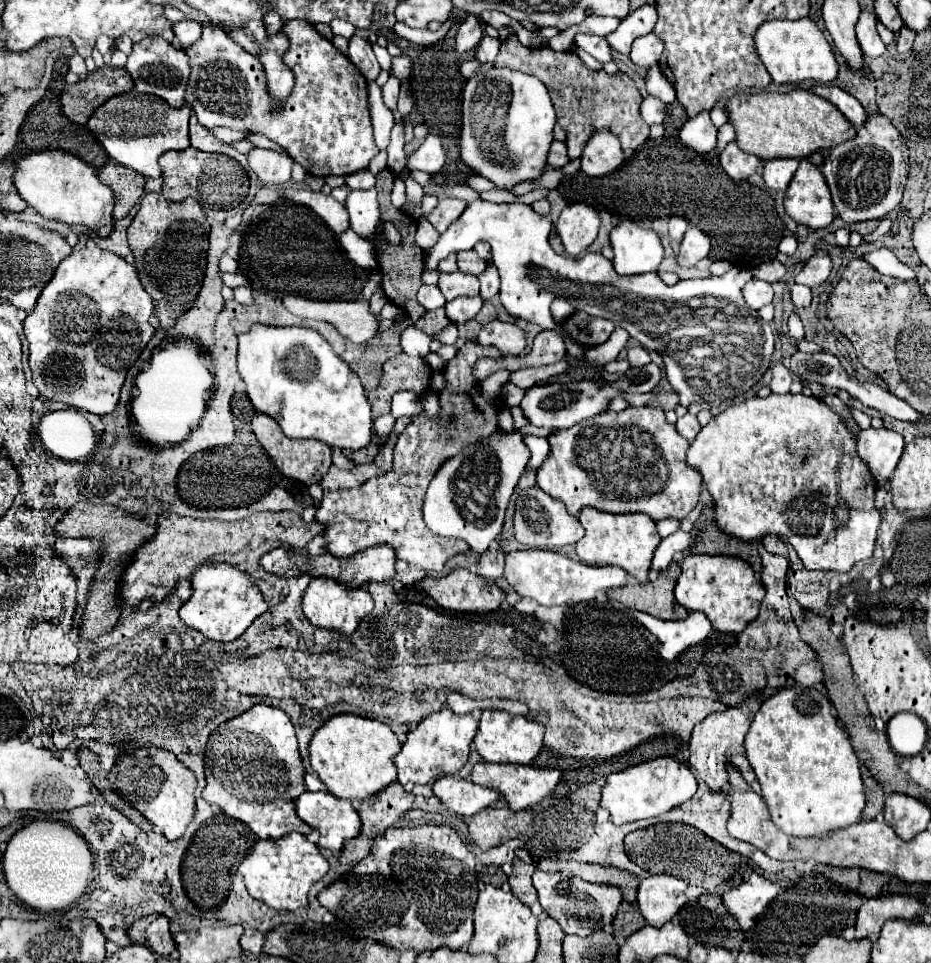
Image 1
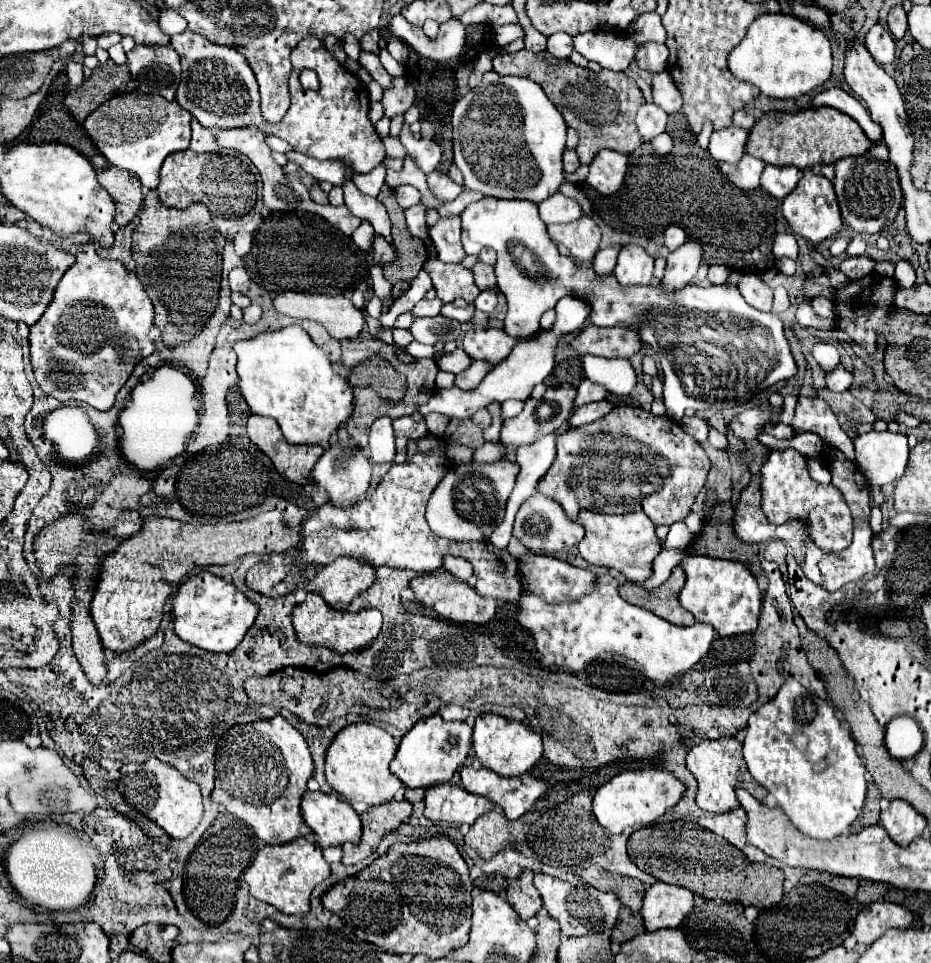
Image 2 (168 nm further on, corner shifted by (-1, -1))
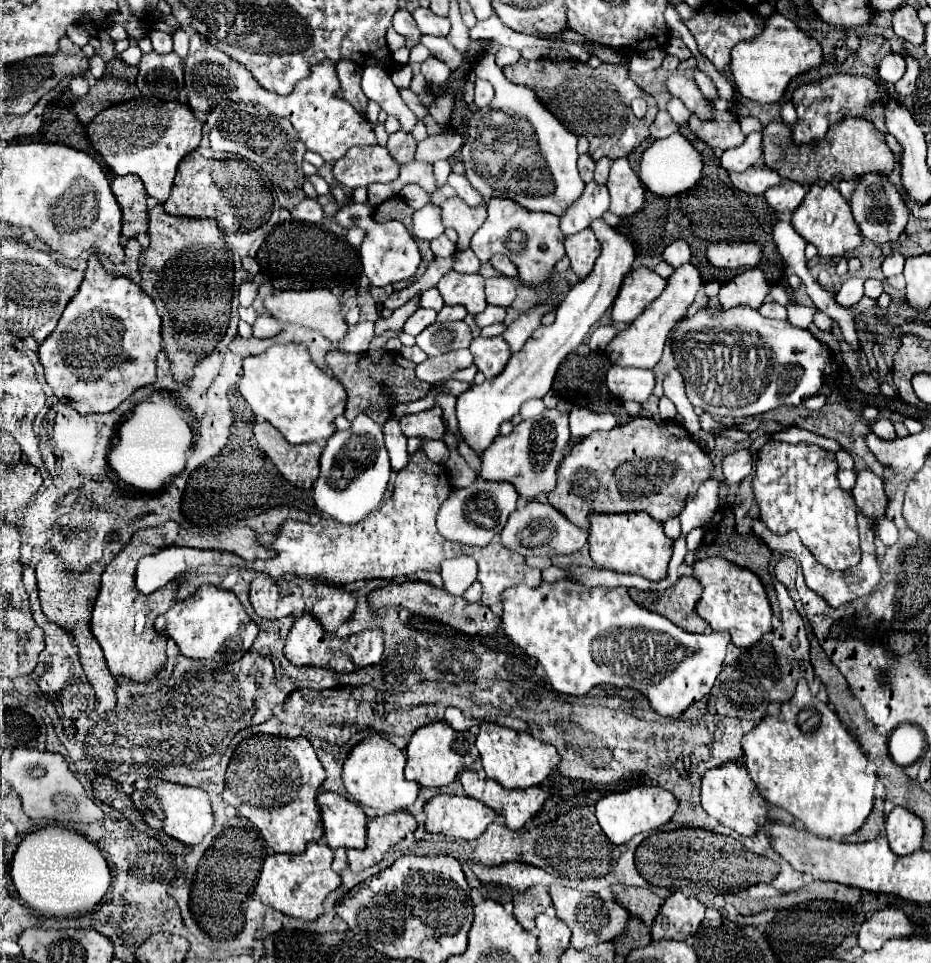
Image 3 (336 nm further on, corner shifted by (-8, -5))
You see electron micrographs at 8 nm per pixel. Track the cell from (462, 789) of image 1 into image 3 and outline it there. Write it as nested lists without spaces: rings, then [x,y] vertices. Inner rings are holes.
[[[437,794],[425,804],[427,832],[449,838],[477,840],[485,828],[495,820],[495,810],[469,796]]]

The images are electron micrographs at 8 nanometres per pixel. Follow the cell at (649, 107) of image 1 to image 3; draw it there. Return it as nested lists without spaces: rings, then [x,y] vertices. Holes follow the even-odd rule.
[[[661,110],[659,114],[657,114],[657,118],[655,118],[655,122],[651,124],[651,138],[653,140],[657,140],[657,138],[667,138],[669,134],[673,134],[673,132],[677,132],[679,128],[677,128],[677,124],[671,120],[671,116],[665,112],[665,110]]]

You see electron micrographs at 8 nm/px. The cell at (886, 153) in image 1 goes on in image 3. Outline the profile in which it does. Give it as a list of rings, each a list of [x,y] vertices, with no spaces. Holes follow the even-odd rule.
[[[877,174],[863,176],[857,182],[857,190],[851,198],[851,208],[853,208],[853,218],[855,218],[861,234],[875,244],[895,242],[903,234],[905,224],[909,220],[909,208],[887,176],[877,176]]]

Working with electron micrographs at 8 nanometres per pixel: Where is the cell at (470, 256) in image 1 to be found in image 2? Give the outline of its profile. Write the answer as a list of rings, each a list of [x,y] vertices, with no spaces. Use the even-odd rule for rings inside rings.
[[[476,262],[472,268],[474,280],[478,284],[480,290],[488,290],[488,288],[496,288],[496,276],[494,276],[494,268],[484,264],[484,262]]]

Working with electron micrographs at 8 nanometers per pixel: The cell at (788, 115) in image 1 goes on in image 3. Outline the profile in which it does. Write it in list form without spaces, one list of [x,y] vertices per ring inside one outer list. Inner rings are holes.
[[[845,118],[841,124],[833,124],[827,138],[813,142],[813,146],[795,146],[791,142],[791,128],[783,122],[769,122],[763,128],[763,160],[781,178],[801,184],[859,180],[869,172],[889,176],[895,168],[895,154],[885,146],[885,134],[865,118]]]

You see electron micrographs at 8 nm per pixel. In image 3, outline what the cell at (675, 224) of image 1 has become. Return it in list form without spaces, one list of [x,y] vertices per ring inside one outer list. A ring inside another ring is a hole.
[[[675,240],[673,244],[669,244],[663,250],[663,260],[667,264],[671,264],[673,268],[679,268],[679,266],[683,266],[683,264],[687,264],[691,260],[691,250],[683,240]]]

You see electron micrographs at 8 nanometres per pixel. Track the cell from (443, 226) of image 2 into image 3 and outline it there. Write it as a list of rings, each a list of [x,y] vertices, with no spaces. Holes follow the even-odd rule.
[[[465,250],[459,254],[457,262],[455,262],[455,270],[463,272],[463,274],[477,274],[479,272],[479,258],[473,254],[473,250]]]

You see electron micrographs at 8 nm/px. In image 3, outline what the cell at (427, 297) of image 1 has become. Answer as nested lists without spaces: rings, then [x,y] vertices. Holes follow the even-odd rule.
[[[419,308],[403,326],[403,330],[411,336],[417,336],[421,330],[425,330],[427,326],[431,326],[437,318],[437,312],[435,310],[427,310],[427,308]]]

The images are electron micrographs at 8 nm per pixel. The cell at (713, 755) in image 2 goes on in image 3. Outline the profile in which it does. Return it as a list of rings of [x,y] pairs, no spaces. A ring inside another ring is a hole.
[[[727,762],[721,768],[711,768],[705,772],[703,784],[701,784],[701,802],[703,802],[703,810],[709,816],[717,818],[721,824],[733,828],[741,836],[757,834],[759,826],[767,822],[779,822],[779,824],[789,824],[789,826],[793,824],[793,818],[783,808],[777,808],[771,804],[767,806],[767,800],[759,796],[745,766],[739,766],[735,762]]]

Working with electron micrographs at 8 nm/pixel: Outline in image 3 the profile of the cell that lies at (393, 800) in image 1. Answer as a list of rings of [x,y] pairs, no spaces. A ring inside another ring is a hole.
[[[409,812],[383,814],[367,822],[367,846],[365,850],[347,850],[349,868],[361,872],[383,860],[385,852],[401,842],[409,832],[415,832],[417,820]]]

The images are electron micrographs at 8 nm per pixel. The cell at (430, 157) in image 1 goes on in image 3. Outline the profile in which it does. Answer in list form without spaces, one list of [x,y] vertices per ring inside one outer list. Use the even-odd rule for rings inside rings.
[[[363,68],[363,80],[361,88],[365,96],[373,102],[377,102],[387,114],[395,114],[401,120],[403,130],[411,132],[417,118],[411,114],[411,110],[405,106],[405,102],[399,96],[399,90],[391,82],[391,76],[383,68]]]

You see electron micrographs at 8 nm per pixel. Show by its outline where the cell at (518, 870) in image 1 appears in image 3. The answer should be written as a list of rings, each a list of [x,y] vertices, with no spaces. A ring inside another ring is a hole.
[[[533,886],[527,892],[521,892],[513,898],[513,916],[517,918],[517,922],[531,932],[535,928],[535,918],[545,912],[551,906],[551,896],[547,892],[547,888],[543,886]]]

